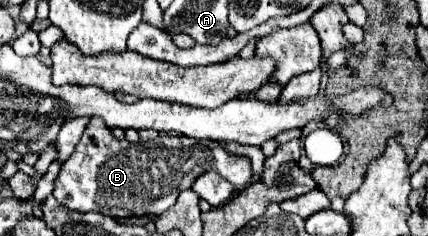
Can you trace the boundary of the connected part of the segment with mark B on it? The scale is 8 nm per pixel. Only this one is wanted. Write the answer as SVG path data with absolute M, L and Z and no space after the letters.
M91 118L77 148L61 166L55 178L53 196L73 212L101 212L113 218L161 214L169 210L177 196L193 186L197 176L215 170L237 190L243 190L253 176L247 156L231 154L213 140L193 140L189 136L161 134L147 142L127 142L113 138L101 118Z

